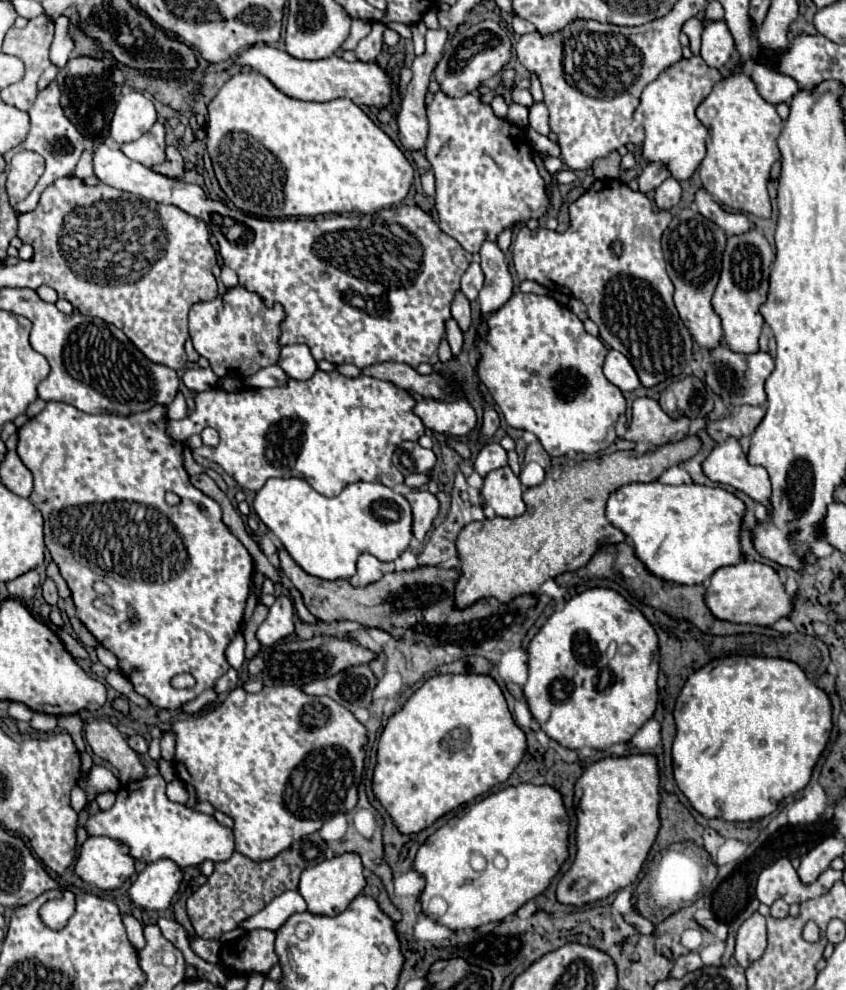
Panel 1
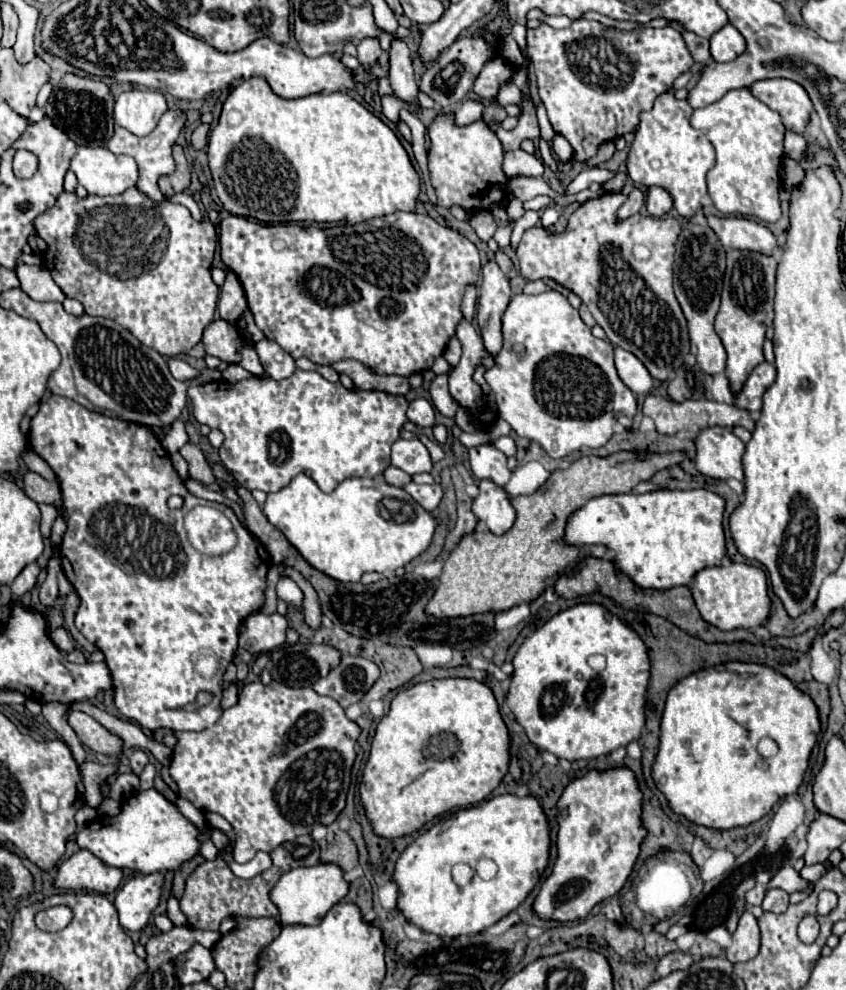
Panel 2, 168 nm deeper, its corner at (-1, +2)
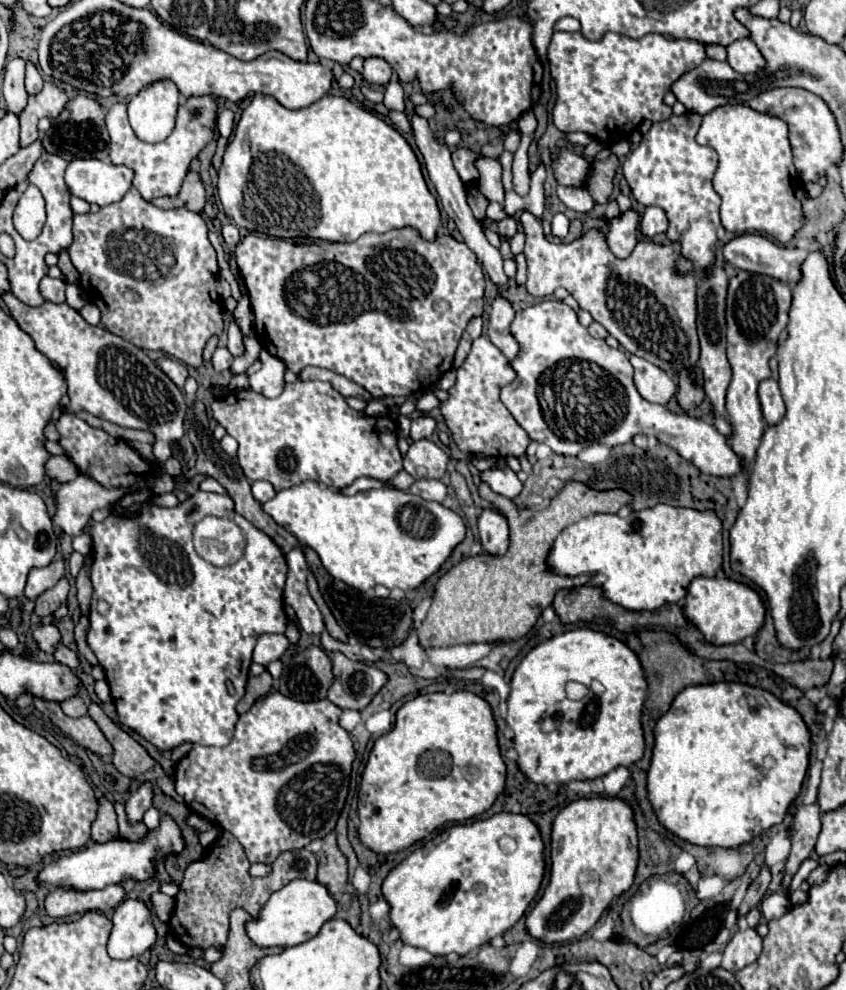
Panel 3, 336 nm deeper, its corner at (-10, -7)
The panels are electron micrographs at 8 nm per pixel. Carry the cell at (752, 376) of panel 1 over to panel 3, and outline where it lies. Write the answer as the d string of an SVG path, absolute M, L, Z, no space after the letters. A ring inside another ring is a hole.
M768 378L768 380L760 382L758 396L760 396L762 414L764 414L766 424L776 424L786 412L784 402L782 402L782 394L780 394L780 388L778 388L778 382L774 378Z

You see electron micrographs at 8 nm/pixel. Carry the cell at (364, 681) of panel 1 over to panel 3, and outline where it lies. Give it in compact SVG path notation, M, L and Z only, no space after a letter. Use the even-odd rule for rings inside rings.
M336 652L334 664L334 684L328 690L328 700L342 710L364 710L370 700L388 682L388 676L372 664L354 662L344 654Z

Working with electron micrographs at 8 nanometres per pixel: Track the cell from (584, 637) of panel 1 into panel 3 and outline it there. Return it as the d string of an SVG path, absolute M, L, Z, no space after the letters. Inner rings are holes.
M574 628L574 630L568 630L564 634L558 634L558 636L552 636L550 640L546 640L544 644L538 644L536 648L532 648L526 658L520 662L520 666L516 668L514 676L512 676L512 682L510 682L510 696L508 696L508 714L506 714L506 724L514 730L514 746L518 750L518 766L520 770L528 776L528 780L536 782L536 784L560 784L560 782L570 782L570 780L592 780L592 778L598 778L598 776L604 776L608 774L612 768L618 768L618 766L632 766L636 760L642 758L644 754L644 730L642 730L642 706L644 706L644 700L646 700L646 690L648 690L648 682L644 678L644 670L642 670L642 664L636 656L634 650L630 650L624 642L616 640L614 636L608 636L604 632L598 632L598 630L590 630L590 628ZM570 680L578 680L586 686L590 686L592 680L598 680L604 684L604 694L600 696L594 696L594 698L582 698L582 700L568 700L566 698L566 684ZM544 718L554 718L558 728L552 730L552 732L542 732L542 720Z

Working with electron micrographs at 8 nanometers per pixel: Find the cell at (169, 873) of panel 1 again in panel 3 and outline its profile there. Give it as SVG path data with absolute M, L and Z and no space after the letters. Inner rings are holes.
M126 898L112 916L114 928L108 940L108 954L118 960L140 956L158 938L152 926L152 910L142 900Z

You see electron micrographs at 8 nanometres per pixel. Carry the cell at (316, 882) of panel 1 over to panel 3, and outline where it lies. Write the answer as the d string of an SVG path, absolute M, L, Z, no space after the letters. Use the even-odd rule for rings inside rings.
M292 880L282 890L274 892L270 900L260 910L260 916L246 924L246 932L250 940L262 948L266 946L296 946L310 938L314 938L324 922L334 918L336 914L336 900L328 892L328 888L320 882L308 882L308 880Z

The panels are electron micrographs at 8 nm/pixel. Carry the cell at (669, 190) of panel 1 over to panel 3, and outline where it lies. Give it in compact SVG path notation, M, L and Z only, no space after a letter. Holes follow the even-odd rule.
M648 206L646 212L642 214L642 222L640 222L640 230L644 232L646 238L652 238L654 234L666 232L668 230L668 218L666 212L658 206Z

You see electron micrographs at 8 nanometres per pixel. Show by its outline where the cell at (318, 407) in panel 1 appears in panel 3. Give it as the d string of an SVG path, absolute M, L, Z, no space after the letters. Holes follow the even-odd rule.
M298 380L286 384L284 394L278 398L266 398L252 390L232 390L226 396L214 398L210 404L212 418L240 444L238 464L250 482L266 480L276 492L298 486L306 480L316 480L336 492L348 488L356 478L370 476L378 480L390 480L402 470L402 454L398 450L396 422L390 416L362 416L352 410L344 396L328 382Z

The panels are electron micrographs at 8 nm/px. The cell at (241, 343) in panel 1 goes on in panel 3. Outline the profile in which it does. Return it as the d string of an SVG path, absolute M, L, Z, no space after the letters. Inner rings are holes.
M218 346L214 356L212 356L212 366L216 372L222 372L222 370L228 370L230 364L232 364L234 356L230 354L230 350L226 346Z

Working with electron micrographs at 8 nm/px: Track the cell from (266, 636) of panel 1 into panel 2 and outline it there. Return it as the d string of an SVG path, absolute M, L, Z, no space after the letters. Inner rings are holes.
M253 613L245 621L245 631L239 637L239 647L247 649L251 655L271 651L285 643L285 631L287 631L287 619L283 615Z

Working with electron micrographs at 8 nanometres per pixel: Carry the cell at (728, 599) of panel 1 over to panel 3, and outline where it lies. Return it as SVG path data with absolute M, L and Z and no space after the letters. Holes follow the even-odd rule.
M724 575L714 578L694 578L688 588L684 612L688 620L696 624L698 630L702 630L704 638L718 646L742 642L744 638L754 636L762 628L766 616L764 602L756 590L752 590L748 584L730 580Z

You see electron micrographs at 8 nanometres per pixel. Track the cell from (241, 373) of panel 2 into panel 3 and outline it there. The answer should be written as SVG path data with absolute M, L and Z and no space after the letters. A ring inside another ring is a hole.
M268 350L260 352L260 362L262 362L260 370L250 376L250 388L268 398L280 396L286 386L286 380L284 380L286 364L280 358L272 356Z

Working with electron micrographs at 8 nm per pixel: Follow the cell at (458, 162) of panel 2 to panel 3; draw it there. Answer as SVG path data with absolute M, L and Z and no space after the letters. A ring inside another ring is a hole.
M458 148L458 150L452 152L454 168L456 168L456 172L460 174L460 180L462 180L462 182L466 182L466 184L478 182L478 178L480 178L480 172L478 172L478 168L476 168L476 160L478 160L478 158L480 158L480 156L478 156L474 150L470 150L470 148Z

